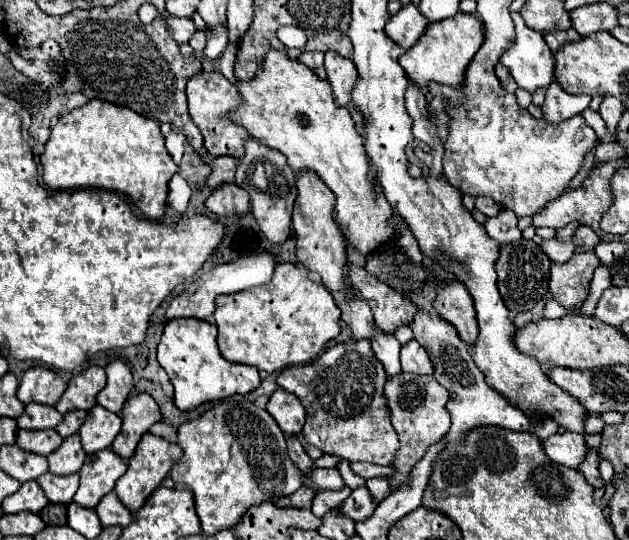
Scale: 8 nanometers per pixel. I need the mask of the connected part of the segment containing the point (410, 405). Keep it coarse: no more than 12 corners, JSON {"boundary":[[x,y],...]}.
{"boundary":[[400,372],[384,398],[400,450],[390,492],[450,430],[448,392],[434,376]]}

